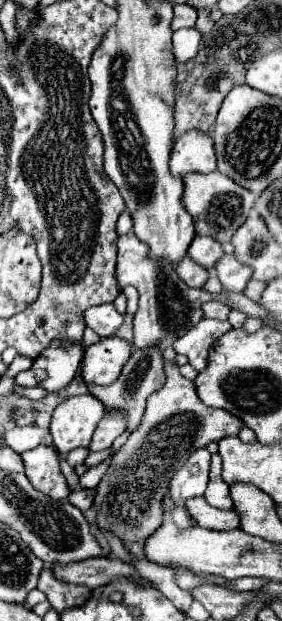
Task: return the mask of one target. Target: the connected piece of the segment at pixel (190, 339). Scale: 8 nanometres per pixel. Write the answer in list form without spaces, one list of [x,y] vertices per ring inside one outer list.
[[[201,319],[197,325],[193,325],[183,337],[177,337],[173,343],[175,353],[187,355],[189,363],[203,371],[207,367],[207,353],[213,341],[217,341],[221,335],[225,335],[231,329],[229,321],[215,321],[215,319]]]

